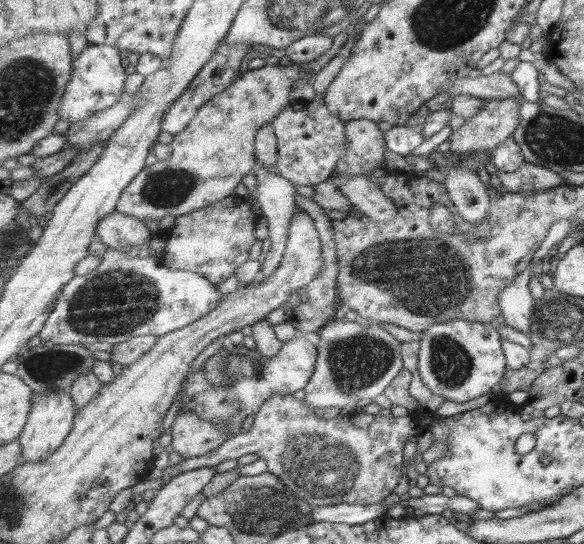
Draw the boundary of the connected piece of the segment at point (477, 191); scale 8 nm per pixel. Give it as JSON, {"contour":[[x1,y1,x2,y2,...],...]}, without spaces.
{"contour":[[457,166,449,170,444,184,457,210,465,220,479,226,491,216,489,189,481,182,476,172]]}

